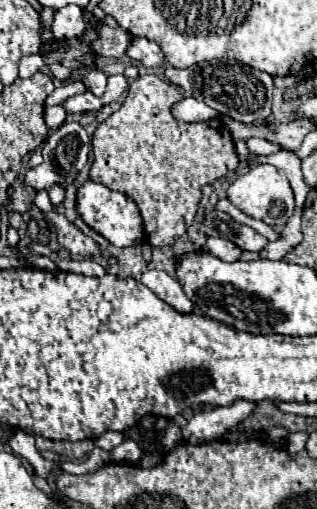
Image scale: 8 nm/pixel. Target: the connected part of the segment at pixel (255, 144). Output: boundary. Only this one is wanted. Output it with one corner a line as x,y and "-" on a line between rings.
248,139
248,149
258,153
258,155
270,155
270,153
276,153
280,151
278,145
266,141
266,139

